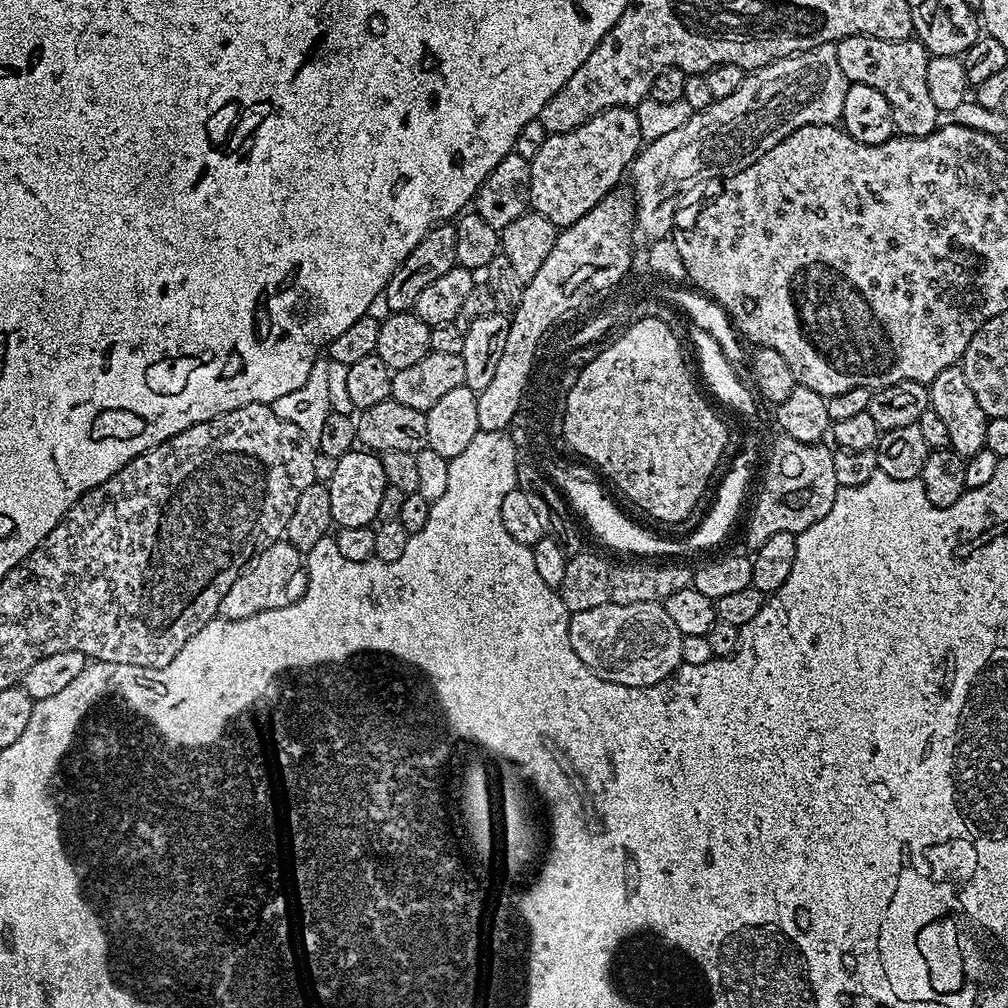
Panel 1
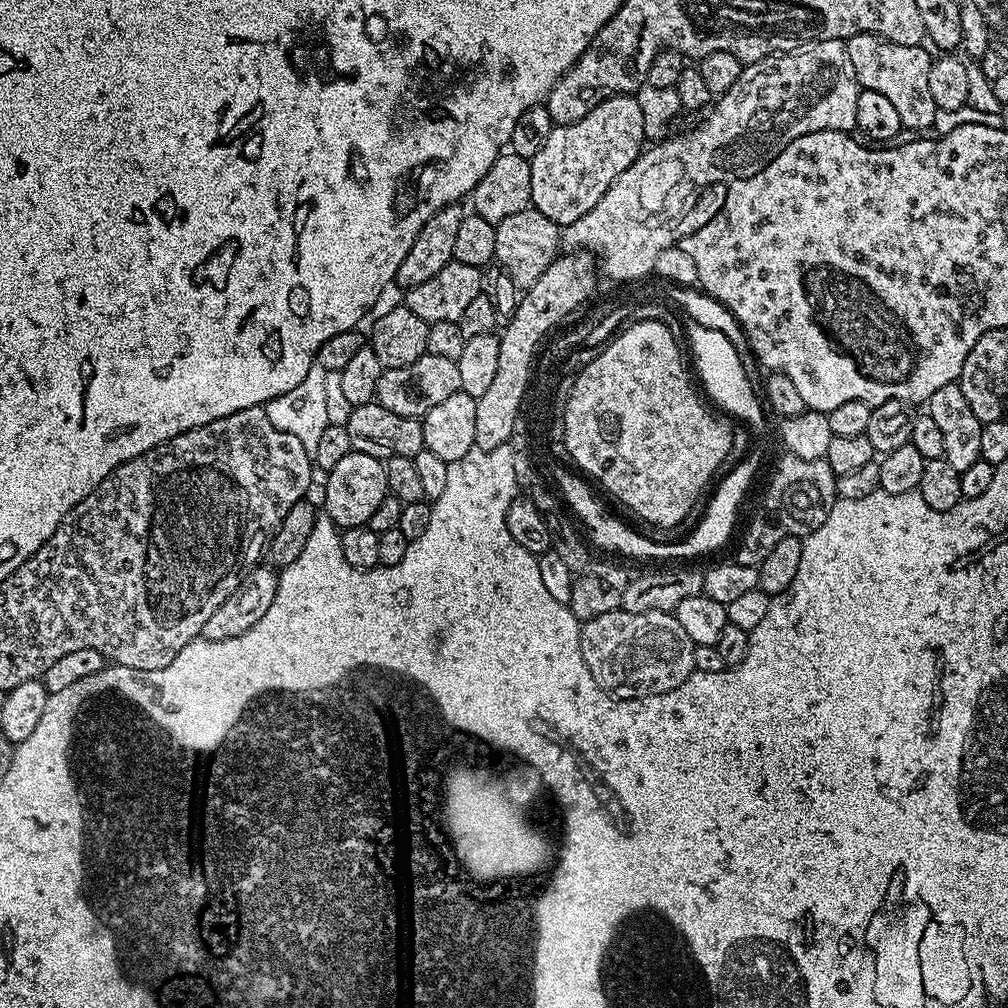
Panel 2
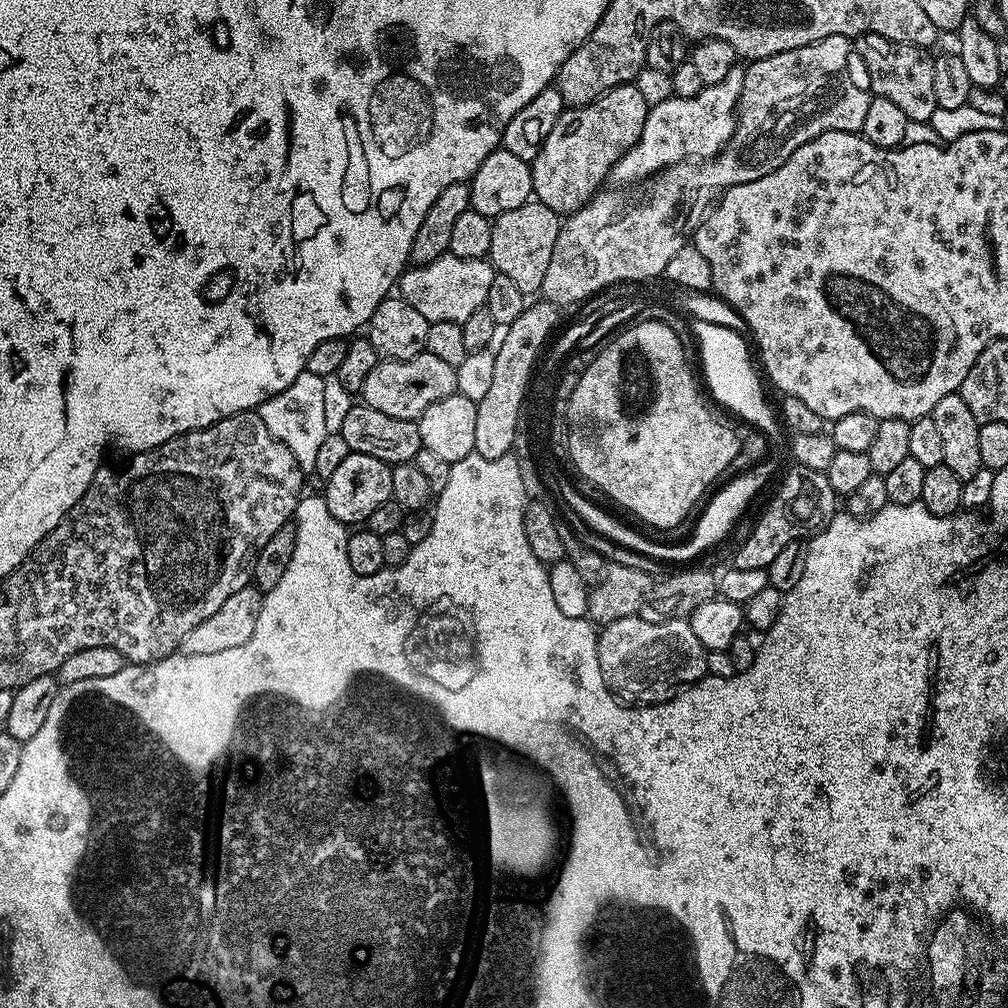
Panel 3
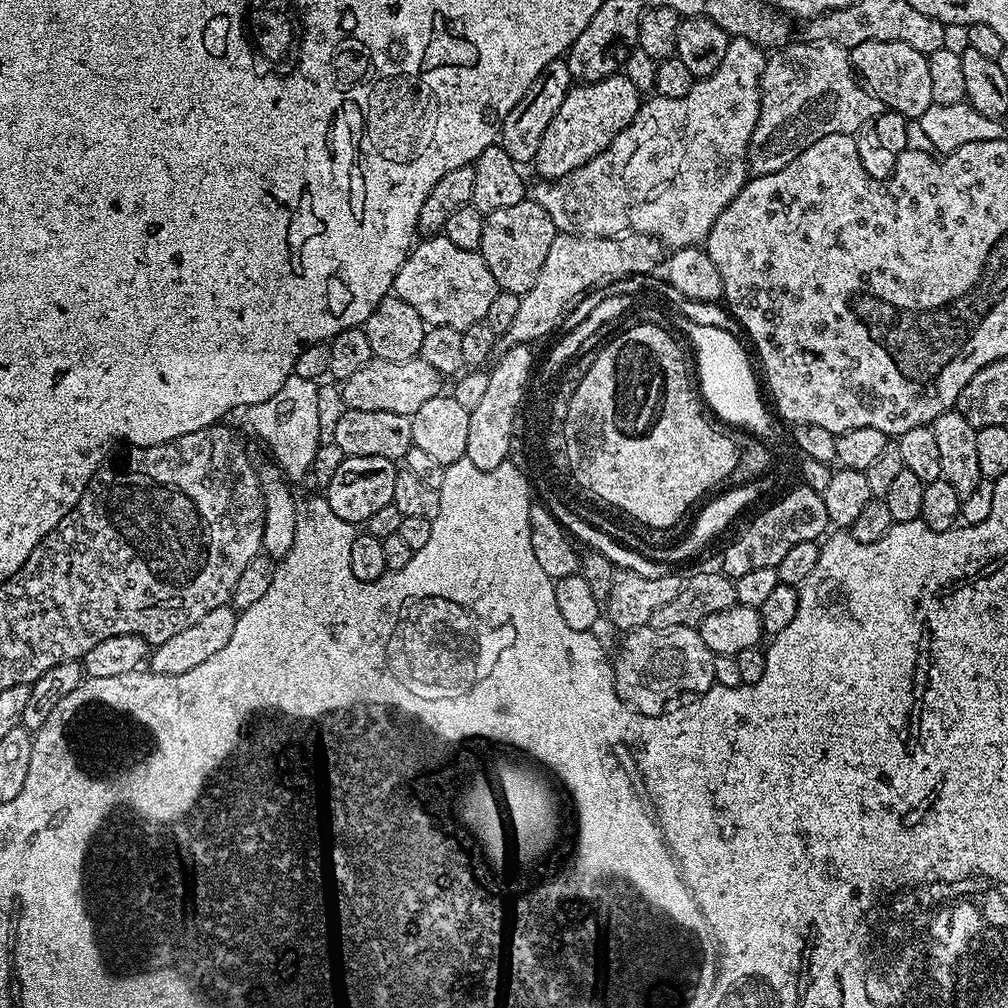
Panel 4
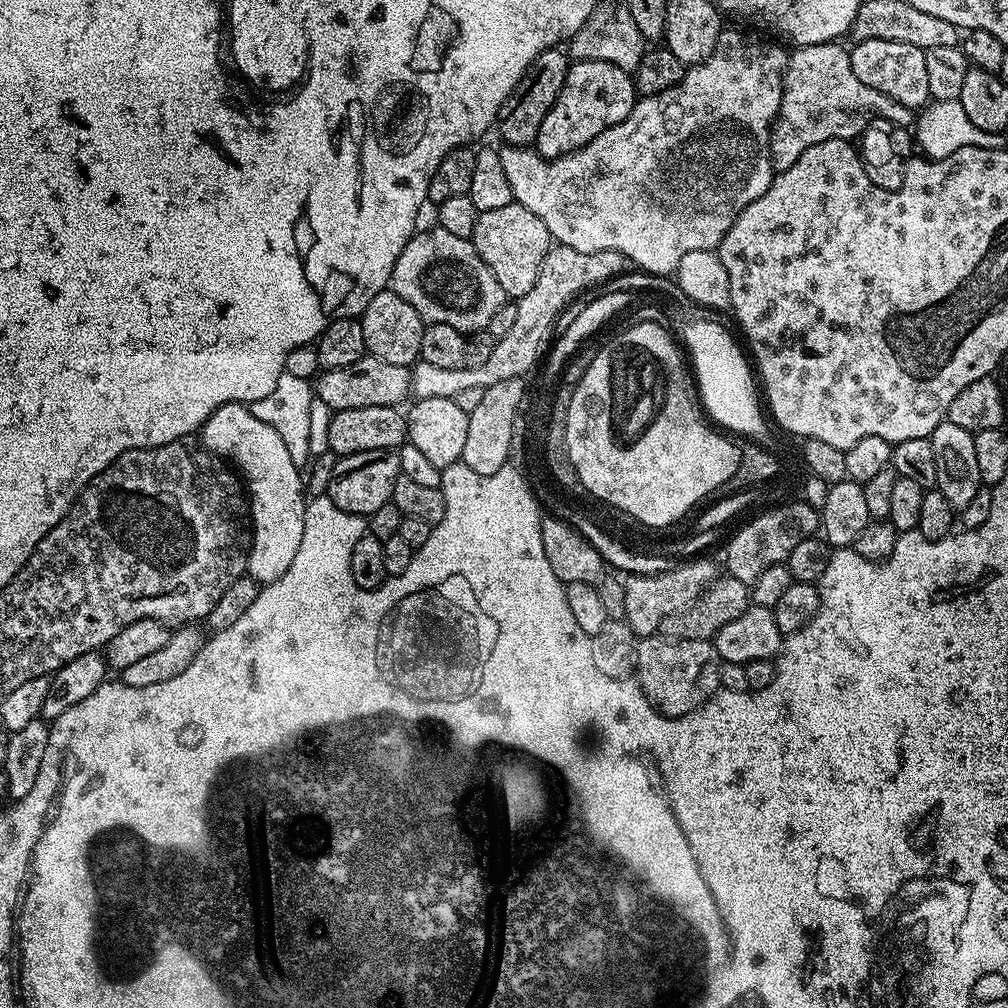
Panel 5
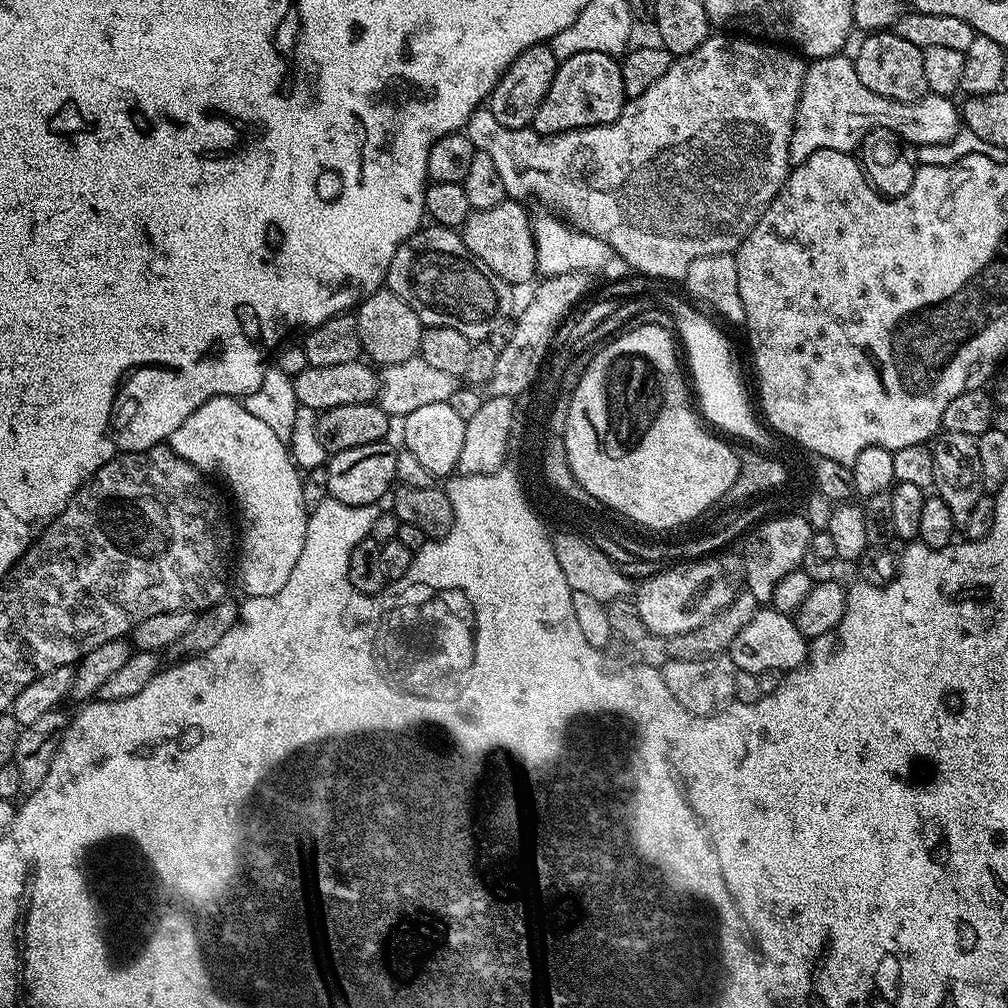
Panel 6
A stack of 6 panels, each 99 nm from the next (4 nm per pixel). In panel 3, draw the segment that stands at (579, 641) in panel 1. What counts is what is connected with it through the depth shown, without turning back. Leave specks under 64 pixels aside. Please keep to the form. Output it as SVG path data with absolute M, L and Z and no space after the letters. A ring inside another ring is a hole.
M643 615L618 618L614 622L603 625L596 638L596 653L602 666L604 680L621 701L632 706L661 704L671 700L678 692L683 692L691 684L697 684L709 675L707 668L708 652L698 642L698 634L694 634L691 623L682 620L646 620Z

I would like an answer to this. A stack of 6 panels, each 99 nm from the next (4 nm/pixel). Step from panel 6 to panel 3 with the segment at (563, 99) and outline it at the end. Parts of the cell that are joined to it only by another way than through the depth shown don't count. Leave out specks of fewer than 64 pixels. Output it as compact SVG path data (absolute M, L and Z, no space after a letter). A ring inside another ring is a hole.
M631 83L620 84L617 88L604 92L597 100L589 104L583 104L581 108L569 107L565 110L558 118L558 122L554 122L554 130L550 130L550 134L546 134L546 142L542 142L542 150L538 150L538 154L530 162L532 166L532 190L535 199L539 200L541 204L550 206L550 210L561 214L571 214L579 210L579 208L583 208L593 196L597 195L605 187L604 179L607 181L611 177L612 168L620 161L622 154L626 154L626 150L630 150L630 146L634 146L638 142L638 138L642 134L642 126L648 117L649 107L650 105L648 105L644 97L643 87Z

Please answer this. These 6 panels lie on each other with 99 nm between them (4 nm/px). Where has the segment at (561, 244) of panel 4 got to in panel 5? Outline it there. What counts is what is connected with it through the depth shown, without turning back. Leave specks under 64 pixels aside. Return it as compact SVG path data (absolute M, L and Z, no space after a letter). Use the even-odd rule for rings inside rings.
M554 246L546 254L542 262L542 270L538 270L538 282L530 286L525 296L515 301L516 313L514 326L510 326L510 334L499 337L486 361L481 368L459 368L449 370L433 366L430 362L420 360L410 368L410 392L416 400L426 398L454 398L458 390L470 390L473 386L486 389L498 382L519 380L524 368L535 368L545 355L548 335L556 324L556 315L575 298L579 292L592 288L595 284L604 284L608 279L616 278L625 271L626 261L617 252L595 252L586 254L573 248Z

